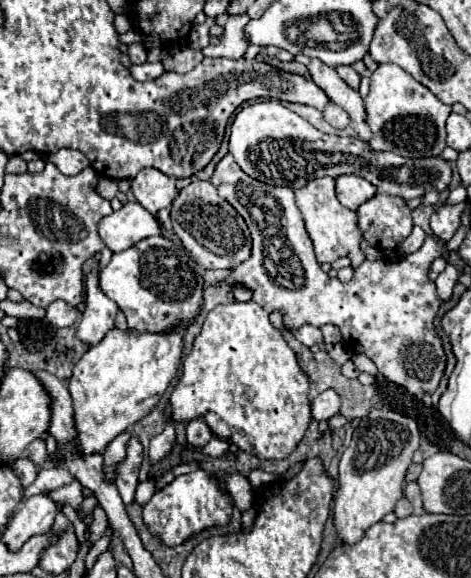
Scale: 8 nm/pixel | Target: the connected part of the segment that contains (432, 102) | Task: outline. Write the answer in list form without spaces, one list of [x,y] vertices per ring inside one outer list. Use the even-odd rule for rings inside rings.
[[[381,64],[371,74],[369,96],[365,98],[367,124],[373,132],[369,146],[375,152],[395,152],[407,158],[441,156],[445,148],[445,120],[451,106],[443,104],[429,88],[417,82],[397,64]]]

